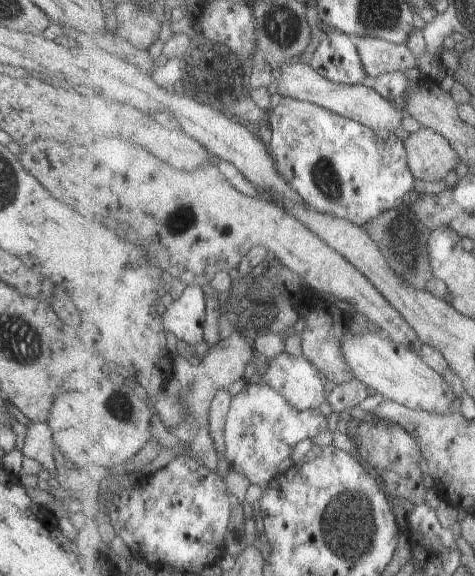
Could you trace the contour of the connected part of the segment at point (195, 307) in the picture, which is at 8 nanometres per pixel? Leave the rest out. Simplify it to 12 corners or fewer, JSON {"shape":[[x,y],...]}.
{"shape":[[190,285],[165,326],[195,345],[206,340],[208,294]]}

